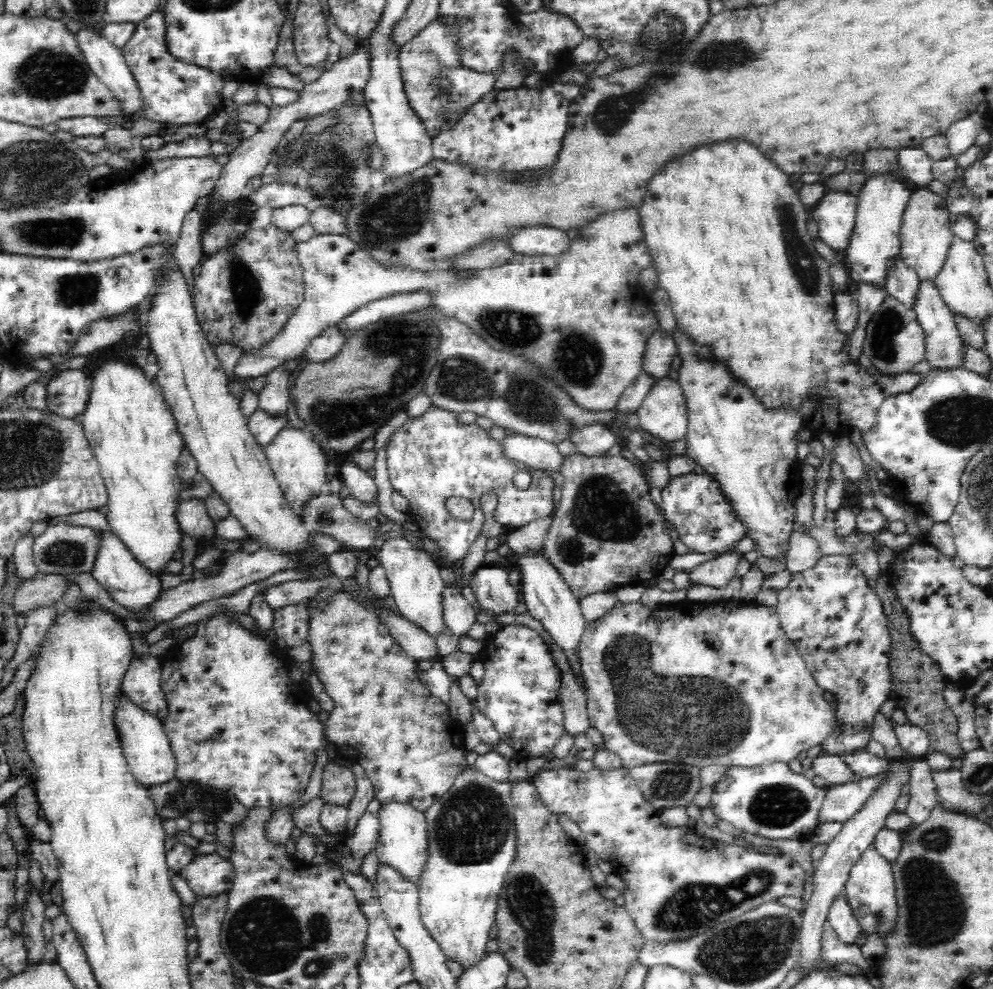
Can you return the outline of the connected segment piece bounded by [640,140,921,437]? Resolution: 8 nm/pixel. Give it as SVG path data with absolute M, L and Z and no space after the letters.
M722 142L712 146L700 146L680 160L670 162L660 174L656 174L648 184L648 194L644 204L640 206L640 220L645 243L649 248L652 266L658 275L658 286L664 288L672 306L678 328L692 341L712 350L714 360L722 360L733 376L746 385L755 397L767 409L798 409L804 421L804 437L816 436L821 432L830 432L832 436L849 436L853 429L861 433L868 432L876 424L877 412L886 397L910 392L917 387L921 375L915 373L900 373L884 375L878 371L871 372L858 362L853 362L848 354L849 340L852 333L844 334L836 328L835 295L832 293L833 281L828 273L829 263L820 258L812 243L813 239L806 230L811 213L804 208L799 194L792 190L790 178L778 170L768 158L764 158L752 144L748 142Z

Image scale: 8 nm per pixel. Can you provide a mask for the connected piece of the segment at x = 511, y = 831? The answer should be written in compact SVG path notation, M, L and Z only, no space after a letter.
M467 768L463 770L450 787L450 790L442 796L440 800L434 801L430 808L426 809L425 817L427 820L428 831L428 857L427 863L423 867L423 871L419 874L419 911L421 921L426 927L426 931L433 937L438 947L445 954L445 958L458 964L462 972L470 970L472 966L478 966L488 954L488 942L490 942L490 931L495 926L496 911L499 896L510 865L513 863L515 852L517 849L517 836L514 824L513 801L511 800L511 792L513 785L508 780L498 782L492 780L489 776L479 773L475 768Z

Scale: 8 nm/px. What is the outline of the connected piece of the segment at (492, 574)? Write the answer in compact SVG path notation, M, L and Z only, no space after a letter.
M492 564L491 566L480 567L470 578L470 584L476 599L483 610L491 610L494 616L498 616L503 620L518 618L516 607L521 600L520 587L514 587L508 579L509 572Z

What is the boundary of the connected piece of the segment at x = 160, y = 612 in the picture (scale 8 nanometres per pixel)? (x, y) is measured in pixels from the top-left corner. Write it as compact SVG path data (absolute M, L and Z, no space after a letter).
M265 547L260 548L253 554L238 551L223 561L221 571L218 575L205 579L190 579L189 581L183 581L176 588L170 588L169 590L162 589L158 599L149 608L150 618L158 623L172 620L179 614L182 614L182 612L195 608L204 602L232 595L248 584L270 578L270 576L280 571L294 569L295 564L296 560L291 558L290 555L279 554L279 551L272 551Z

